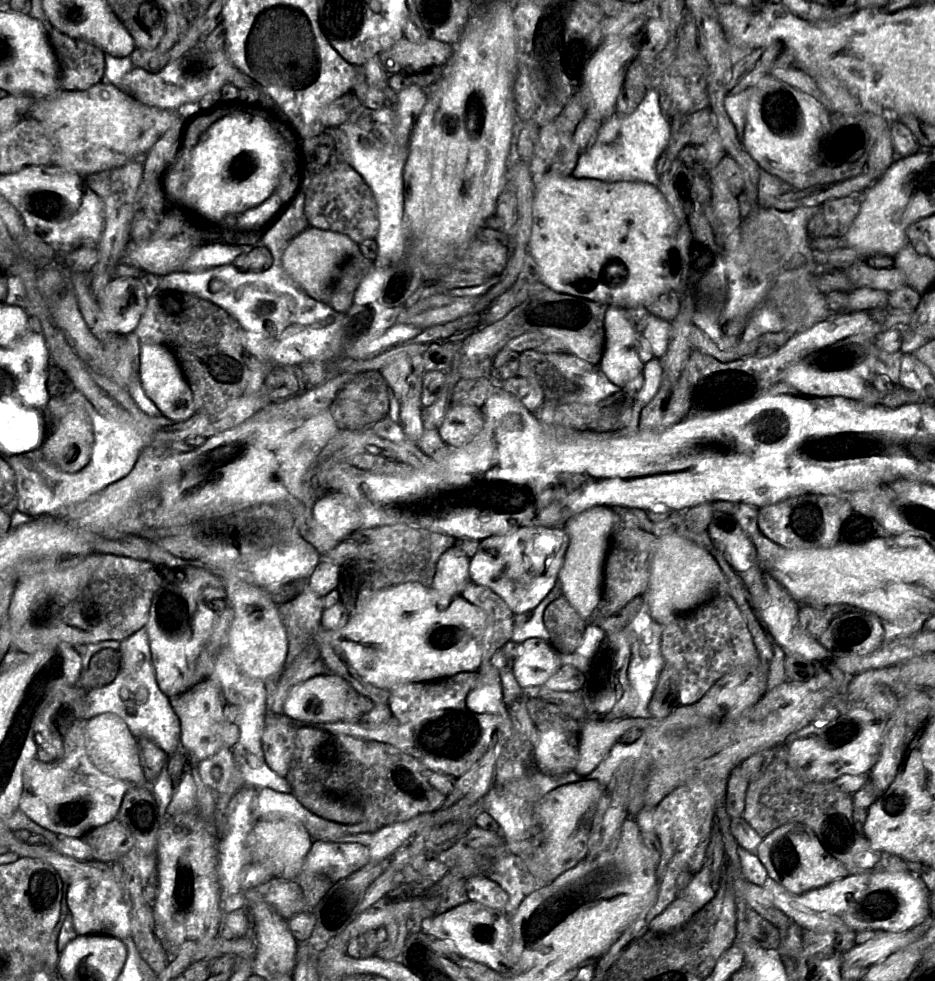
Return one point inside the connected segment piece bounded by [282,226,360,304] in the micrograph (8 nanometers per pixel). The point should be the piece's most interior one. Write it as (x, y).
(313, 258)

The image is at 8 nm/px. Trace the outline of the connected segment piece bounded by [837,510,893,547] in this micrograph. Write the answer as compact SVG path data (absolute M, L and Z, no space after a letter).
M853 511L843 521L838 531L838 544L862 546L874 539L892 537L877 520Z

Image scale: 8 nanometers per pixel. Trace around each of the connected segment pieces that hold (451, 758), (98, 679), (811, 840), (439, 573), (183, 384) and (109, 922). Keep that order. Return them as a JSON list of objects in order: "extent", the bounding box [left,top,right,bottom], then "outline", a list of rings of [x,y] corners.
[{"extent":[389,671,498,778],"outline":[[[479,671],[403,683],[390,690],[389,706],[398,720],[396,740],[392,745],[414,757],[433,772],[460,778],[488,751],[498,728],[492,713],[478,713],[467,705],[467,697],[479,684]]]},{"extent":[74,648,121,691],"outline":[[[104,648],[91,657],[86,667],[84,667],[82,662],[82,669],[74,687],[81,691],[89,691],[108,685],[117,677],[120,668],[121,660],[119,652],[112,648]]]},{"extent":[754,823,849,894],"outline":[[[788,823],[776,828],[762,838],[754,854],[764,866],[768,878],[793,894],[803,894],[849,875],[844,865],[831,856],[814,833],[801,823]]]},{"extent":[432,547,471,598],"outline":[[[456,547],[447,549],[439,558],[432,587],[442,598],[461,595],[471,581],[470,558]]]},{"extent":[139,343,196,422],"outline":[[[155,343],[141,344],[139,379],[145,394],[155,403],[164,417],[174,422],[182,422],[196,414],[191,388],[177,358],[168,347]]]},{"extent":[67,863,130,939],"outline":[[[110,863],[103,874],[85,877],[70,885],[67,904],[77,936],[103,935],[130,939],[130,910],[124,900],[123,889],[116,878],[114,866],[114,863]]]}]

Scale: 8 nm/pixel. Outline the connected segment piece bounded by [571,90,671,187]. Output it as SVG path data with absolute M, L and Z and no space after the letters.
M647 90L645 97L632 114L612 114L603 122L595 143L586 152L581 153L571 175L574 178L593 178L607 182L641 181L658 187L660 178L656 175L655 162L666 151L670 136L671 121L661 110L659 94L655 90Z

